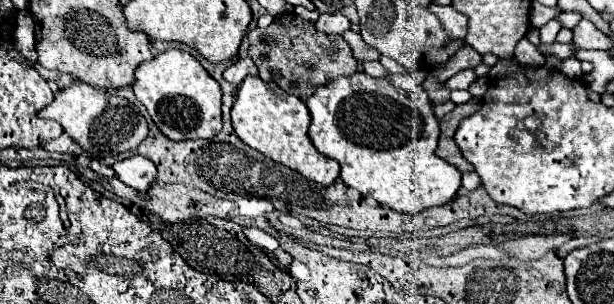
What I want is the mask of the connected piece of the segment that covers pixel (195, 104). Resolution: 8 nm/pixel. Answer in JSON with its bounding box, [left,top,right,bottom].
[132,50,222,140]

